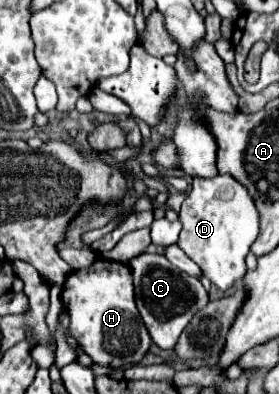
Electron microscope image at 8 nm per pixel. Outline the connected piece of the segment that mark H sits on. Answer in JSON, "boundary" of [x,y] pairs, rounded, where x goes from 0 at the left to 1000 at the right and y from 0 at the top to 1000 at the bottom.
{"boundary":[[[351,652],[315,683],[258,688],[222,728],[222,769],[251,805],[251,850],[272,855],[344,926],[401,937],[480,926],[545,876],[487,784],[473,688],[444,668]]]}

